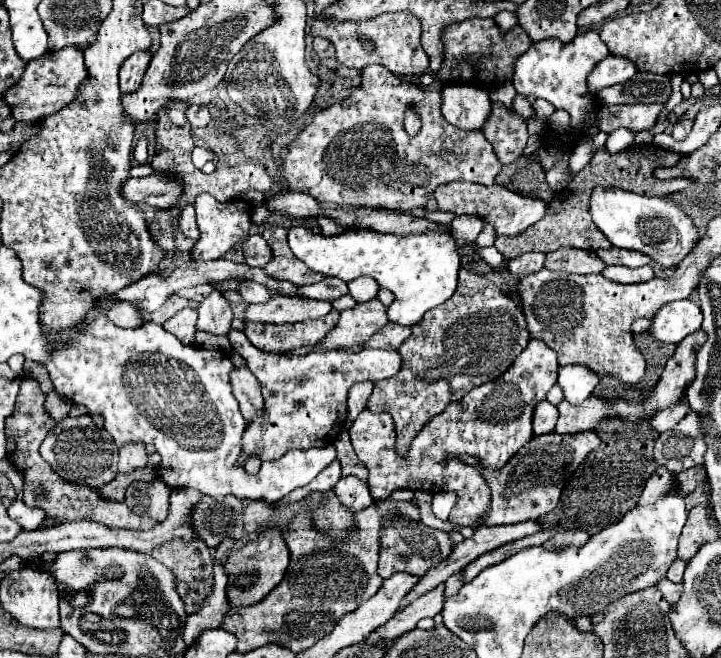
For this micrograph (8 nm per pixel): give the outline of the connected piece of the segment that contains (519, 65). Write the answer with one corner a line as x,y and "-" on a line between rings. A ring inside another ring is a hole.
586,29
584,33
578,33
570,43
562,43
558,38
548,38
532,44
524,55
516,59
512,75
516,92
524,96
545,99
556,109
564,109
572,115
572,129
568,133
564,135
548,133
548,137
562,139
562,143
568,145
580,135
582,123
586,121
586,113
596,105
596,99
588,89
586,77
606,55
608,47
604,47
598,29

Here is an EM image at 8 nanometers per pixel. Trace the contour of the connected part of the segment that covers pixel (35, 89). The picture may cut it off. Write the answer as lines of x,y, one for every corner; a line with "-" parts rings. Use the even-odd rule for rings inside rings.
64,47
60,51
48,51
46,55
28,61
22,79
16,85
12,85
2,95
2,99
10,107
12,117
16,121
38,121
46,115
58,113
62,105
70,103
70,99
74,99
84,79
86,79
84,55
76,47

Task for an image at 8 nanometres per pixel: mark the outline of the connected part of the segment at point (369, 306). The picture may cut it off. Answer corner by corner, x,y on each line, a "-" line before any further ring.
378,299
358,303
354,309
340,313
340,321
330,335
318,347
304,347
296,353
308,353
312,349
358,349
370,335
386,325
386,307

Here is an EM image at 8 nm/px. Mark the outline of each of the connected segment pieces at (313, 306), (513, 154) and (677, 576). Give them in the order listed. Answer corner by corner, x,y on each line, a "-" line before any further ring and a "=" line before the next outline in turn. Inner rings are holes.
278,297
270,299
264,305
248,305
246,319
258,323
298,323
308,319
324,317
332,311
330,303
314,301
314,299
298,299
298,297
=
498,101
492,103
490,117
484,121
482,131
492,143
502,165
508,165
514,159
518,159
528,141
526,119
522,119
518,113
514,113
=
676,559
672,565
670,565
670,571
668,571
668,579
674,581
674,583
682,583
682,577
684,577
684,569
686,569
688,561
684,559

